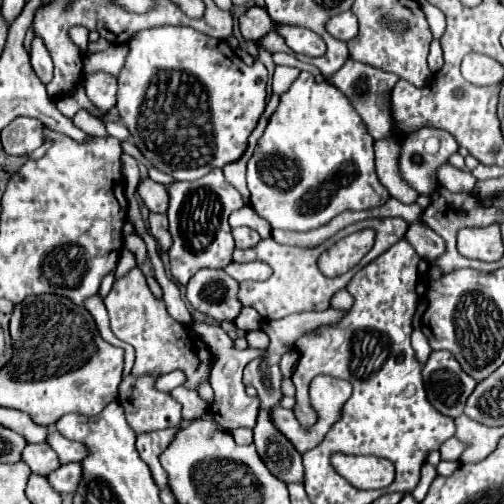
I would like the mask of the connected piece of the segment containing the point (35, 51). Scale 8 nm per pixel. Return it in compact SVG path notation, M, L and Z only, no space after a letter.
M38 38L32 40L32 68L36 72L36 76L40 78L42 84L48 84L52 78L52 60L48 56L48 50L42 46L42 42L38 42Z

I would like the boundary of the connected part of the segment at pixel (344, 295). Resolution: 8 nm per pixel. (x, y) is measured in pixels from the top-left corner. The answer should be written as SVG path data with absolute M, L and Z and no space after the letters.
M340 290L334 294L332 302L330 302L330 308L336 308L336 310L348 310L352 306L352 296L346 292L346 290Z

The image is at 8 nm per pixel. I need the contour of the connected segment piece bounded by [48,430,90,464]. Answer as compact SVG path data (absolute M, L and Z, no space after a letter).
M52 430L48 434L48 444L56 450L56 454L62 458L62 464L70 464L70 462L82 462L90 452L88 446L84 446L82 442L72 442L68 438L64 438L62 434L58 434L56 430Z

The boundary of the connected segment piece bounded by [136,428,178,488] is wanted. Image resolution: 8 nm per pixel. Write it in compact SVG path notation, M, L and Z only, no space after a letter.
M168 428L168 430L154 430L154 432L148 432L148 434L138 434L138 440L136 440L136 448L140 452L140 458L150 466L152 470L152 476L154 476L154 482L160 486L160 488L166 488L168 486L168 474L166 470L162 468L158 456L166 450L166 446L174 440L176 436L176 428Z

